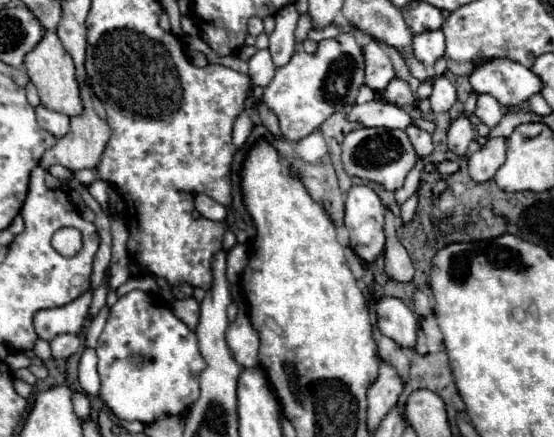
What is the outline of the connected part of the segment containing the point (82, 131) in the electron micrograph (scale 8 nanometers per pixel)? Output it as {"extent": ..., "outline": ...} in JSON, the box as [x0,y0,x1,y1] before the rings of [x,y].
{"extent":[40,85,110,171],"outline":[[[82,85],[82,101],[84,101],[84,113],[78,115],[78,117],[72,117],[70,119],[70,133],[66,137],[60,137],[56,141],[54,147],[50,147],[44,155],[42,155],[42,161],[40,165],[46,169],[46,163],[62,163],[64,167],[72,169],[72,171],[78,171],[78,169],[90,169],[90,171],[96,171],[98,169],[98,163],[100,163],[100,157],[104,153],[104,147],[110,139],[110,127],[106,121],[102,121],[94,109],[92,109],[92,99],[90,99],[90,93],[88,89]]]}

